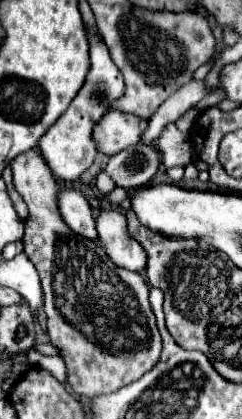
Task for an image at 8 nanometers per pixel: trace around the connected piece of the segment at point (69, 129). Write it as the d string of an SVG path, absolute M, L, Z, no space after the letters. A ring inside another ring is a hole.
M88 33L90 39L90 73L86 77L86 83L78 91L78 95L72 99L70 107L56 119L56 123L40 137L38 149L40 155L44 155L44 161L52 169L52 175L60 181L76 181L96 159L98 151L92 141L92 127L94 123L110 109L112 101L122 97L124 93L124 79L120 69L110 59L108 47L98 41L94 35Z

